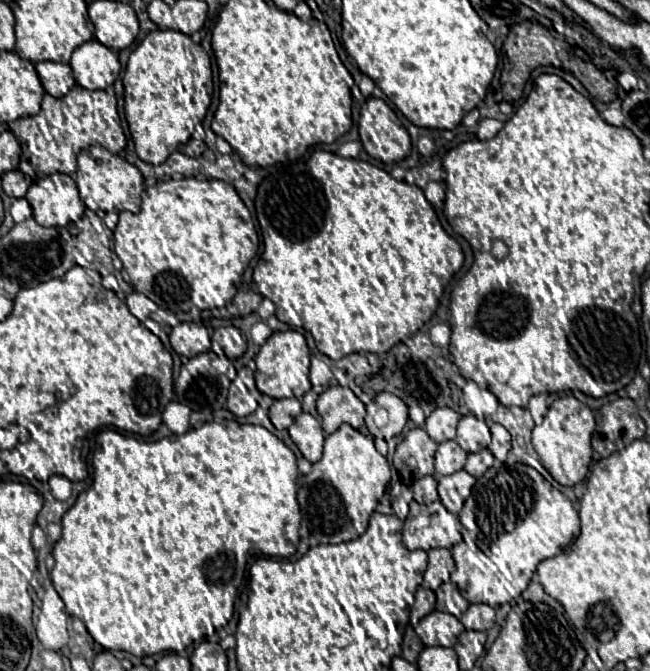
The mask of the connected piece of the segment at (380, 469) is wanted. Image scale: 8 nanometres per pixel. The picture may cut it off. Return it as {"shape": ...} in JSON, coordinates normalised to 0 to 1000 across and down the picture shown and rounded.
{"shape":[[[528,632],[518,644],[512,644],[500,656],[497,683],[482,692],[482,700],[472,709],[460,712],[460,751],[466,766],[466,784],[475,787],[478,799],[494,811],[525,811],[552,802],[565,790],[568,769],[577,763],[583,742],[592,736],[598,721],[598,692],[595,686],[577,671],[574,656],[558,650],[552,641]]]}

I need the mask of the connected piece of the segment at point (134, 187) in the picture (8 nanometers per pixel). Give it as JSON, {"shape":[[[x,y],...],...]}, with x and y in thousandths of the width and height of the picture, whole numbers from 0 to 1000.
{"shape":[[[137,218],[118,232],[118,280],[125,289],[125,298],[131,307],[143,316],[189,316],[198,313],[205,319],[214,316],[217,307],[217,289],[223,283],[223,271],[217,256],[198,244],[192,235],[171,230],[158,218]]]}

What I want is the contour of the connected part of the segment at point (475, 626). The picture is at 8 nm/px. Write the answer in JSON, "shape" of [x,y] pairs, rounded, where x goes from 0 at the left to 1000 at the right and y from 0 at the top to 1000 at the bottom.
{"shape":[[[725,900],[709,918],[709,930],[718,939],[752,939],[762,933],[762,909],[749,900]]]}

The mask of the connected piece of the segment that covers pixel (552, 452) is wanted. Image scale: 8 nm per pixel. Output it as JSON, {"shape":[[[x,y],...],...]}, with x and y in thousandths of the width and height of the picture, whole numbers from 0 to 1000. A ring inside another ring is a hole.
{"shape":[[[882,590],[854,596],[842,611],[838,626],[820,638],[820,668],[829,677],[832,692],[863,724],[885,724],[888,718],[897,718],[897,712],[903,709],[906,689],[912,680],[909,668],[912,638],[915,638],[912,614],[906,611],[903,602],[891,599]]]}

